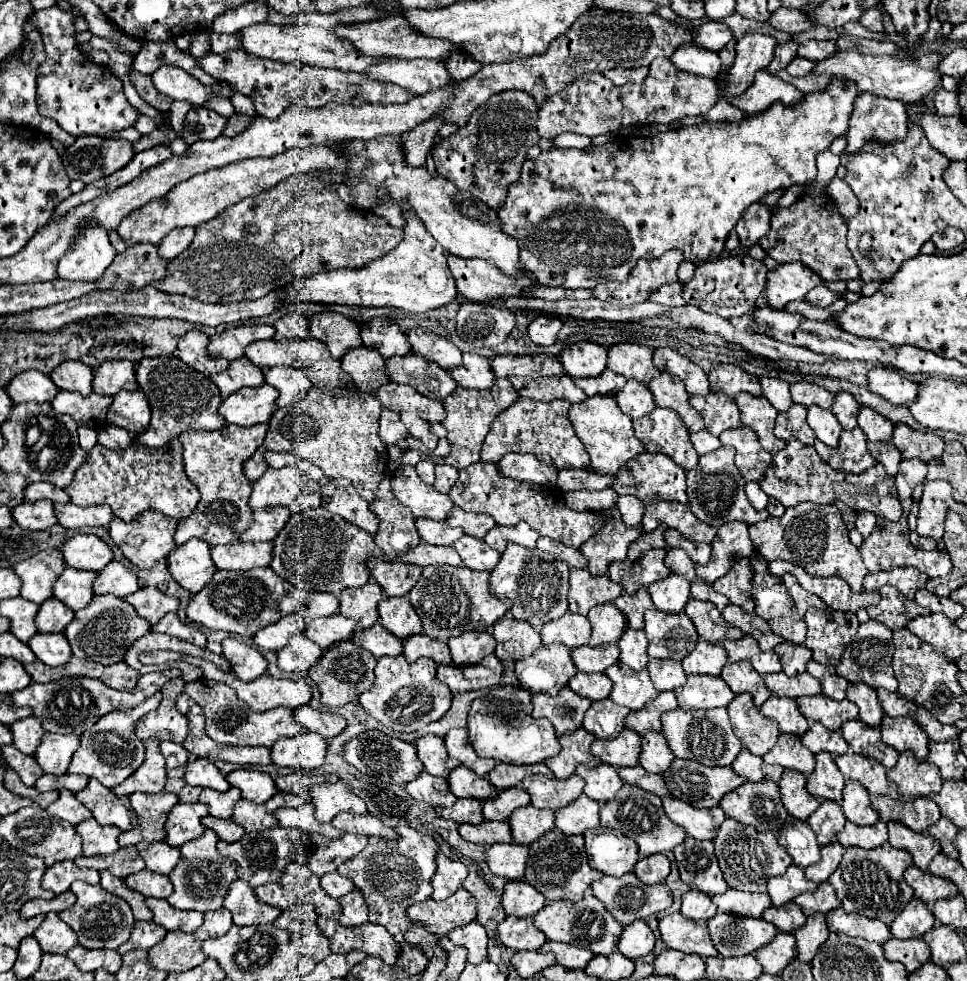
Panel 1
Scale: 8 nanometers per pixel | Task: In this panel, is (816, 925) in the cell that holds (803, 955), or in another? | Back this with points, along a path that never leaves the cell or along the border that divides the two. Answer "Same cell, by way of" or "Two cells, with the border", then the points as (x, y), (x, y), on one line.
Same cell, by way of (806, 941)

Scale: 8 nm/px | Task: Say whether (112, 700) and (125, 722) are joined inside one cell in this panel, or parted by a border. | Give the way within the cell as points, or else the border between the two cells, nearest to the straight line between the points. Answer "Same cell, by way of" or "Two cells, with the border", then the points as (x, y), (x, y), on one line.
Two cells, with the border (80, 736), (88, 731), (88, 729), (91, 729), (92, 725), (102, 717), (114, 711), (137, 707), (146, 699), (152, 697), (152, 695), (161, 692)

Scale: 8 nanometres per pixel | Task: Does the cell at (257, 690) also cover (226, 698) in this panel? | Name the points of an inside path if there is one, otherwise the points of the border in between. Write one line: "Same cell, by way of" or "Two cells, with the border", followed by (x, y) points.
Two cells, with the border (204, 678), (229, 685), (238, 694), (238, 697), (248, 704), (252, 711), (264, 712), (283, 706), (293, 710)

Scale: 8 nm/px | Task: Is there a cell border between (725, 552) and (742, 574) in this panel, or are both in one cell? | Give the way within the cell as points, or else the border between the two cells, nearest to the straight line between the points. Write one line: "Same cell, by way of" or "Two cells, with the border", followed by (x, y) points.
Two cells, with the border (712, 584), (714, 583), (714, 581), (720, 579), (720, 577), (723, 577), (736, 564), (736, 561), (742, 560), (746, 557), (751, 557)

